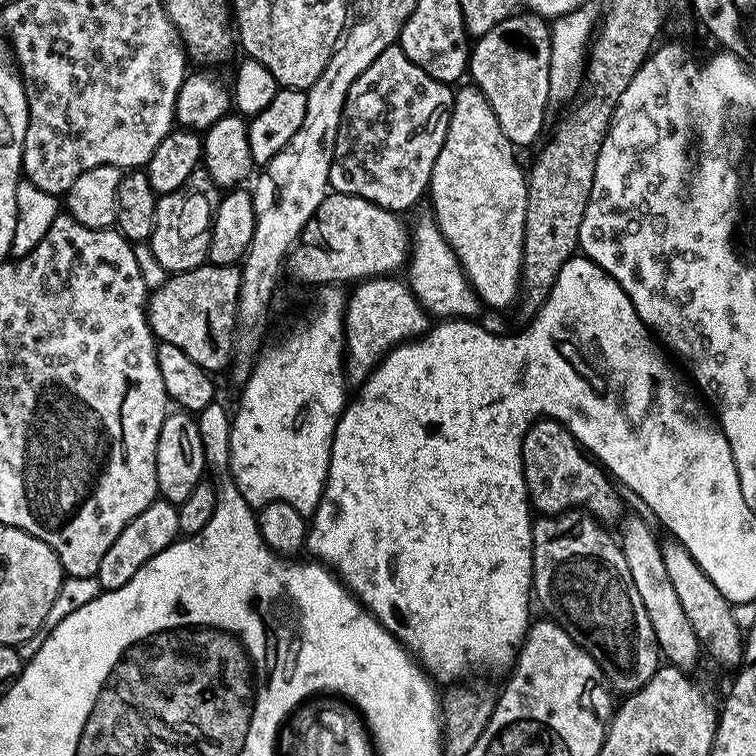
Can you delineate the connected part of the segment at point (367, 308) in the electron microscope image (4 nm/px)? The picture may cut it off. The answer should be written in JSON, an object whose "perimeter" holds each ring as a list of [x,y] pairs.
{"perimeter":[[[369,277],[359,281],[345,299],[344,344],[345,383],[360,387],[381,360],[400,343],[425,334],[430,327],[429,315],[405,281],[397,277]]]}

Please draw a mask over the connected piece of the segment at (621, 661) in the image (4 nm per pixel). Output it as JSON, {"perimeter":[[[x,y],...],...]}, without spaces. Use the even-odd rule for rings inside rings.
{"perimeter":[[[569,510],[541,515],[532,526],[532,592],[535,599],[537,596],[540,599],[541,606],[548,611],[545,613],[557,624],[561,624],[570,634],[570,638],[574,638],[574,642],[578,642],[578,646],[582,646],[582,650],[586,650],[586,654],[590,654],[590,658],[594,658],[594,662],[598,662],[600,673],[604,675],[605,681],[617,693],[620,691],[620,694],[627,694],[637,692],[642,685],[650,682],[650,678],[654,675],[656,669],[661,667],[662,653],[656,647],[656,635],[654,634],[654,626],[650,626],[650,614],[646,614],[646,606],[642,606],[638,586],[634,586],[634,578],[630,578],[630,566],[626,566],[626,558],[622,554],[617,537],[615,535],[611,536],[604,528],[607,527],[587,510]]]}

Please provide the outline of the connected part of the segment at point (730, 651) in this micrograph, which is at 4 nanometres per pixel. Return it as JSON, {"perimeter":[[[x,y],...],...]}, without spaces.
{"perimeter":[[[672,538],[669,544],[663,545],[664,561],[666,562],[666,574],[670,574],[670,583],[678,593],[678,602],[682,602],[682,610],[686,610],[686,618],[690,618],[690,626],[694,626],[694,634],[700,640],[703,651],[708,652],[729,670],[735,669],[744,658],[745,633],[742,631],[740,622],[736,621],[733,614],[733,604],[710,582],[710,578],[694,562],[689,552]]]}

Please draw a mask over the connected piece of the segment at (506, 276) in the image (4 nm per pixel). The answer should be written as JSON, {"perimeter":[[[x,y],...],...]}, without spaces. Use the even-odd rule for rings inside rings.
{"perimeter":[[[475,86],[457,87],[452,98],[452,113],[446,130],[442,150],[434,162],[428,192],[432,196],[432,212],[440,233],[448,239],[456,260],[462,266],[464,277],[472,284],[472,289],[480,297],[481,305],[492,308],[508,308],[517,303],[520,295],[520,267],[522,266],[522,246],[524,245],[524,223],[528,205],[528,182],[525,169],[520,169],[516,161],[517,149],[502,134],[498,118]]]}

